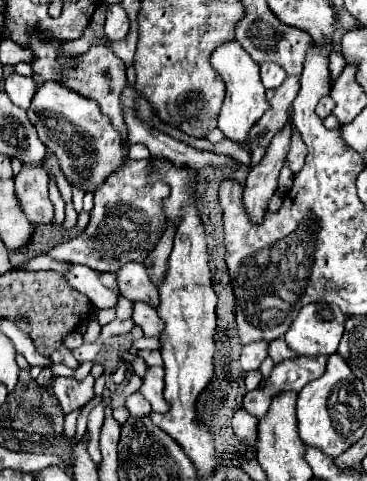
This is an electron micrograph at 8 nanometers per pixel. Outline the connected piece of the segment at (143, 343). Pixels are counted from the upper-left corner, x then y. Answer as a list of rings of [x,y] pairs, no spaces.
[[[142,337],[139,340],[136,340],[132,347],[142,350],[142,349],[149,349],[149,350],[160,350],[161,344],[158,338],[153,337]]]

